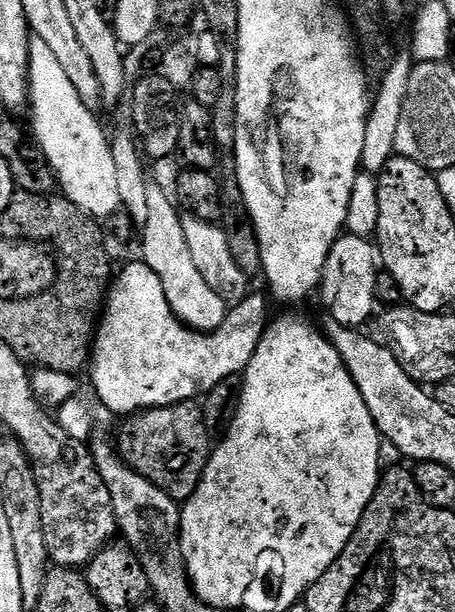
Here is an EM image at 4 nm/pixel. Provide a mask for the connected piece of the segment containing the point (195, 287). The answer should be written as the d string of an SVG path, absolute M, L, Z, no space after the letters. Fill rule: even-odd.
M149 188L146 195L146 219L142 223L142 260L144 264L158 275L162 287L166 291L166 299L176 313L176 318L184 322L189 329L197 331L211 331L217 329L224 321L229 306L202 279L198 267L194 267L194 259L190 259L190 247L186 247L186 235L182 231L181 214L177 206L162 190Z

